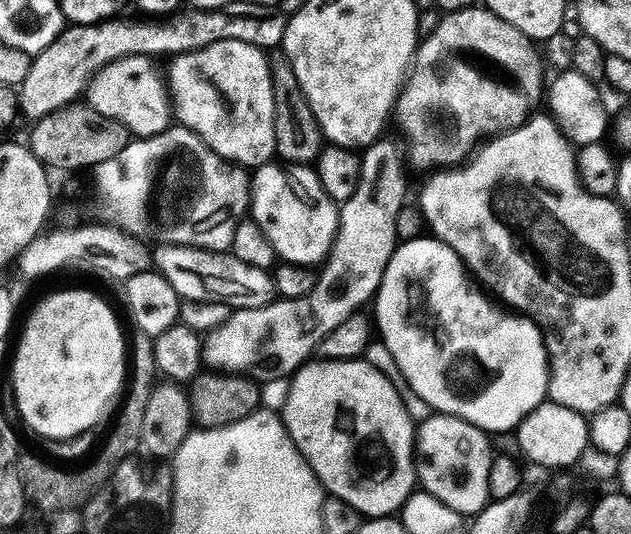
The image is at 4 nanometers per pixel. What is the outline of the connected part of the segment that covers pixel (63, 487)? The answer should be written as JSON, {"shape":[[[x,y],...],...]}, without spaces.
{"shape":[[[142,333],[132,334],[129,339],[129,382],[122,396],[123,408],[107,435],[107,440],[94,452],[95,459],[88,458],[84,467],[70,471],[70,466],[54,467],[54,462],[46,463],[35,455],[20,454],[17,460],[19,480],[23,486],[26,502],[43,511],[71,511],[82,508],[83,504],[90,501],[91,496],[111,478],[111,475],[121,465],[121,461],[132,458],[140,450],[141,421],[145,418],[145,405],[149,405],[151,391],[157,385],[157,372],[155,358],[153,357],[152,336]]]}

